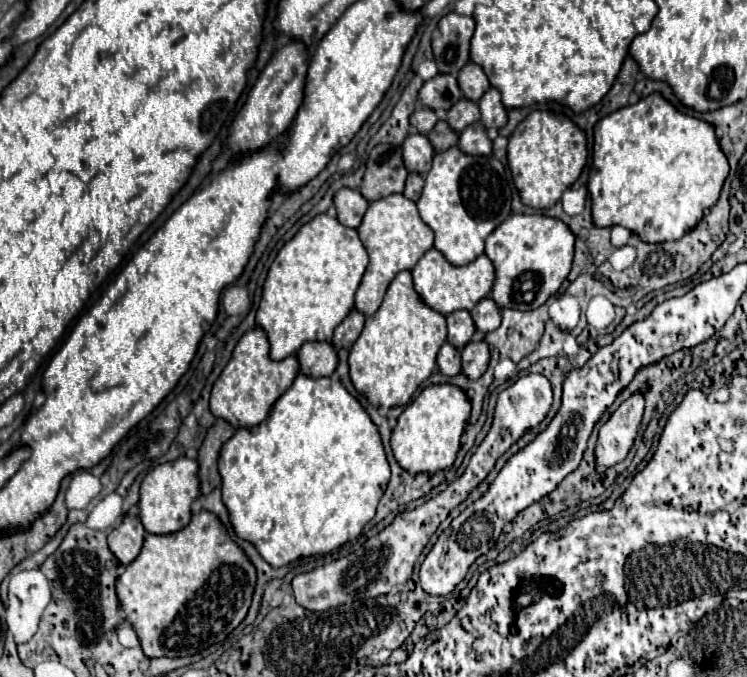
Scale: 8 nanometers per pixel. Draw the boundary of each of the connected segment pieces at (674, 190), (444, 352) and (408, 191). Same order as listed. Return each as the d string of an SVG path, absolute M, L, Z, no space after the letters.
M650 94L632 106L624 106L594 126L592 166L588 172L588 196L592 202L592 222L598 228L616 224L628 228L642 242L672 242L692 230L704 212L716 204L728 176L728 160L720 150L714 128L694 116L678 112L660 94Z
M446 342L438 352L436 364L438 364L440 374L444 374L444 376L460 374L460 350L456 350L452 344Z
M408 174L406 178L406 186L404 186L404 196L412 202L416 202L420 198L420 188L424 188L424 178L422 176L412 176Z

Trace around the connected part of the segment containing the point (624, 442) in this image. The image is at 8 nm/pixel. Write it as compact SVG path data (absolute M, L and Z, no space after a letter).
M646 382L646 386L642 390L634 392L630 398L626 398L618 406L618 410L608 418L608 422L600 428L598 442L594 448L596 472L604 472L610 466L614 466L626 458L628 450L634 444L638 428L640 428L648 388L650 386Z

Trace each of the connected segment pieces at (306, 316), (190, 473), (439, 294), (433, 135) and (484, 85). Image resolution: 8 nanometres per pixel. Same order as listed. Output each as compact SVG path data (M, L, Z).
M318 214L308 224L304 224L298 230L298 234L284 244L284 248L272 262L264 282L262 300L256 312L256 326L264 330L270 342L270 358L284 360L286 356L296 354L300 346L310 340L328 342L332 338L334 328L354 308L354 292L364 276L366 266L368 266L368 254L366 248L360 244L358 232L354 228L344 228L336 218L328 214Z
M186 456L154 466L140 486L138 518L148 534L174 534L190 522L190 506L200 494L200 484L196 480L196 460Z
M432 248L412 268L412 284L416 294L428 308L436 310L442 316L448 316L456 310L472 310L476 302L488 296L488 292L492 290L492 280L494 280L492 262L484 254L466 266L452 266L440 252Z
M440 120L436 124L436 128L432 128L432 132L428 132L428 140L430 140L434 152L446 152L448 148L458 144L458 134L452 132L452 128L448 128L448 124L444 120Z
M468 62L460 70L460 74L458 74L458 86L460 86L462 96L472 100L472 102L478 102L480 96L484 96L484 92L490 88L484 70L478 64L472 64L472 62Z

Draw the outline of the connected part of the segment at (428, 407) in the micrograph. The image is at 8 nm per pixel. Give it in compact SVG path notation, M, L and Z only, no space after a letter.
M436 384L424 388L420 396L404 408L404 412L398 416L396 428L392 430L390 448L400 468L410 474L434 474L444 468L450 468L460 448L460 436L466 428L468 416L470 400L458 386Z

